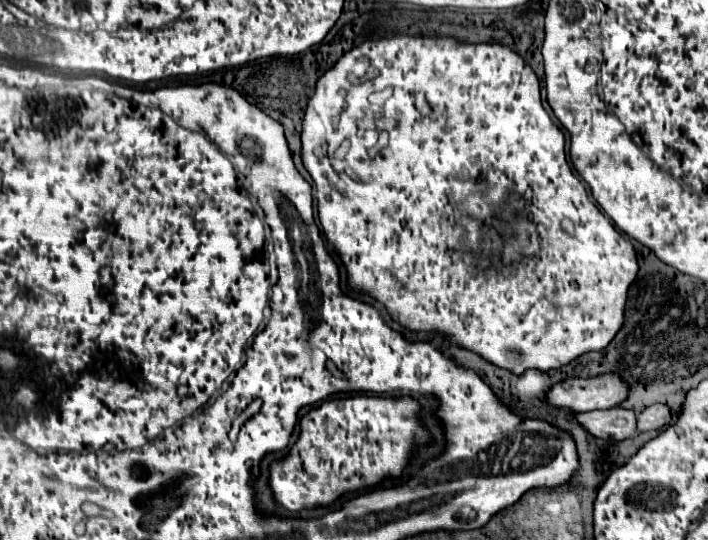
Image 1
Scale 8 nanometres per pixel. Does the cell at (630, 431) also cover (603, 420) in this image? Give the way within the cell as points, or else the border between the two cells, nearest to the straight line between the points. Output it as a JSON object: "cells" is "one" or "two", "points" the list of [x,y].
{"cells":"one","points":[[605,425]]}

